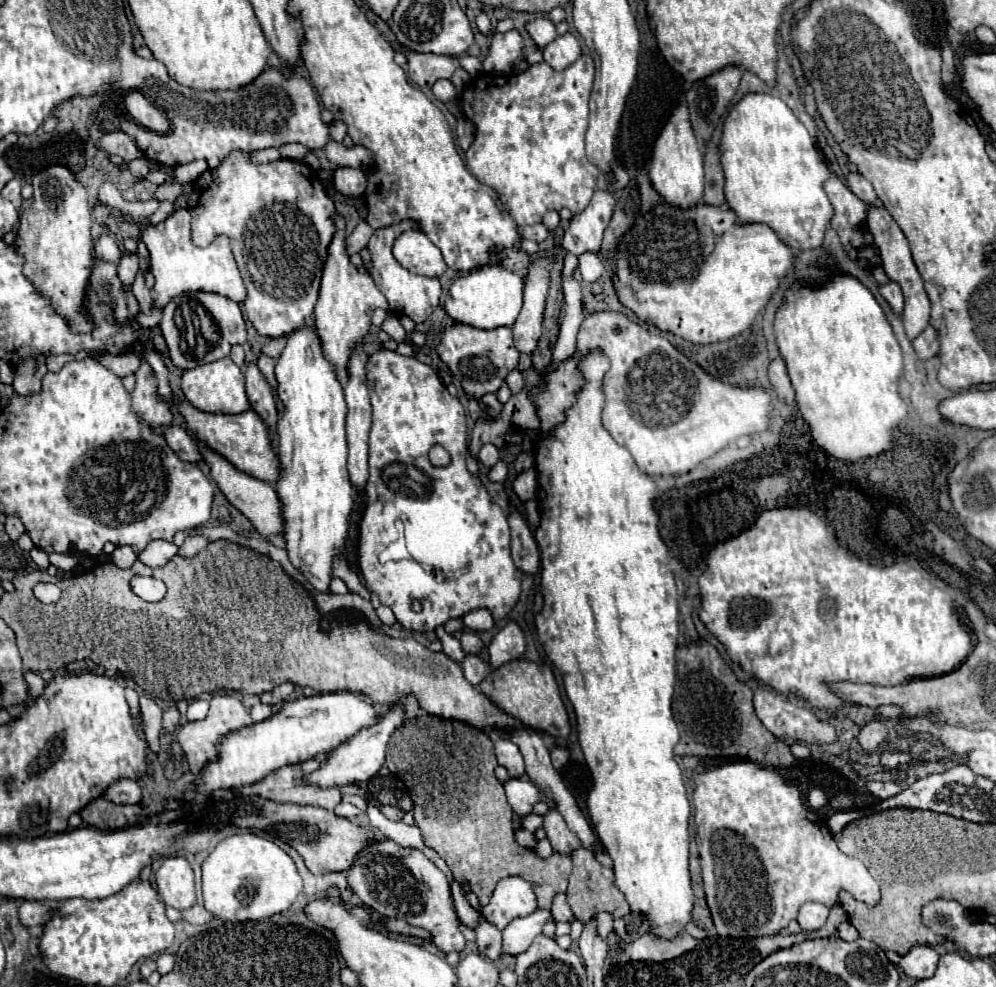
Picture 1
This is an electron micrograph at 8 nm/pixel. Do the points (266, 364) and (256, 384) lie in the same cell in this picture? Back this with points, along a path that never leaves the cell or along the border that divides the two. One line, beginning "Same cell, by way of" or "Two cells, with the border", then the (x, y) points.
Two cells, with the border (256, 363), (259, 367), (259, 370), (261, 371), (261, 374), (263, 374), (263, 376), (267, 379), (267, 382), (269, 383), (271, 390), (275, 394)

